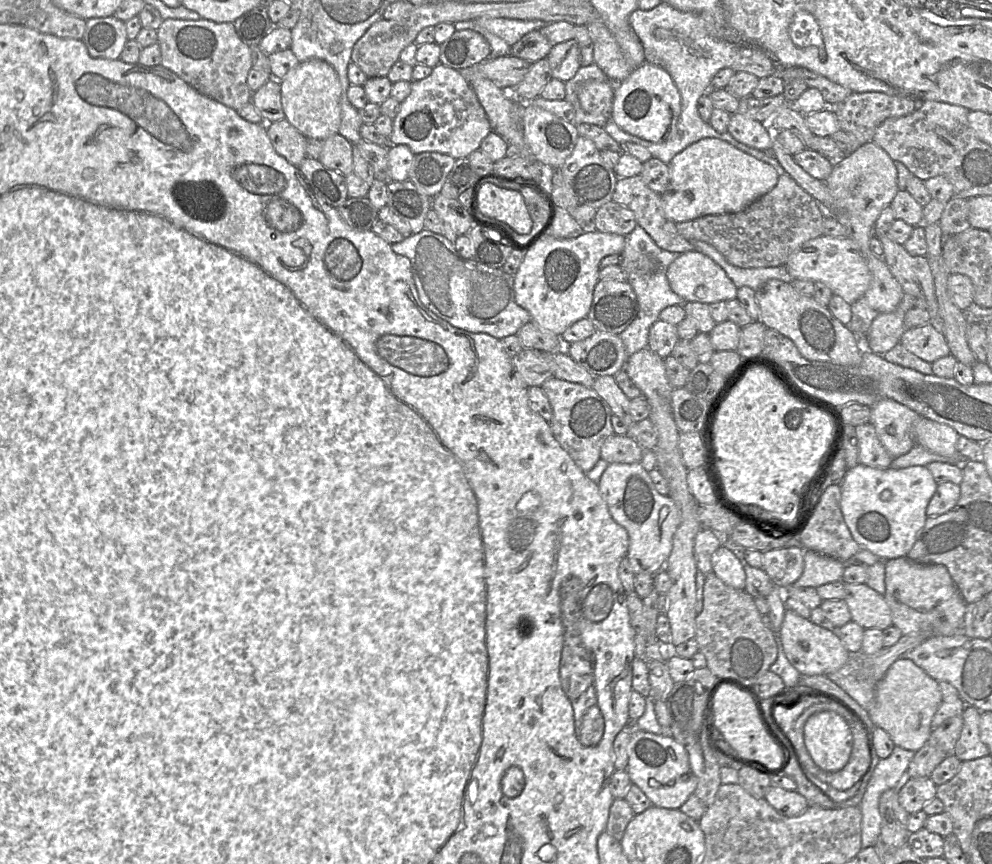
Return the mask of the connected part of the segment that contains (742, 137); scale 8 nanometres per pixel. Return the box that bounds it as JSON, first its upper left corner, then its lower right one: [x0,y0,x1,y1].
[727,113,779,153]

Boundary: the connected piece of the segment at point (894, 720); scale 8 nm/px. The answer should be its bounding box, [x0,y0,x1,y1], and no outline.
[868,658,942,752]

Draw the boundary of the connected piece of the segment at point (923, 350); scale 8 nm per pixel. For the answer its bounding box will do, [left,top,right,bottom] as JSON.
[899,323,951,363]

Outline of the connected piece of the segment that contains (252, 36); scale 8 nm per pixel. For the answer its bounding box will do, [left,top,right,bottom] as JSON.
[233,6,275,47]

